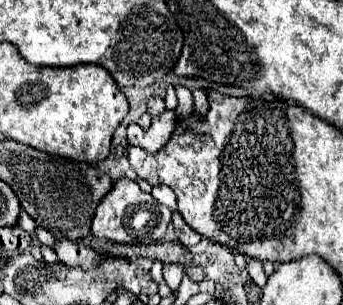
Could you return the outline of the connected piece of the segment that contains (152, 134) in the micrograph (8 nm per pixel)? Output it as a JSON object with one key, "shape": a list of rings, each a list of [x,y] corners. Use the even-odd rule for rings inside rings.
{"shape":[[[164,110],[160,116],[153,118],[152,126],[148,130],[142,130],[138,124],[130,124],[126,130],[128,144],[146,148],[148,152],[156,152],[168,142],[174,130],[174,124],[176,124],[174,110]]]}

